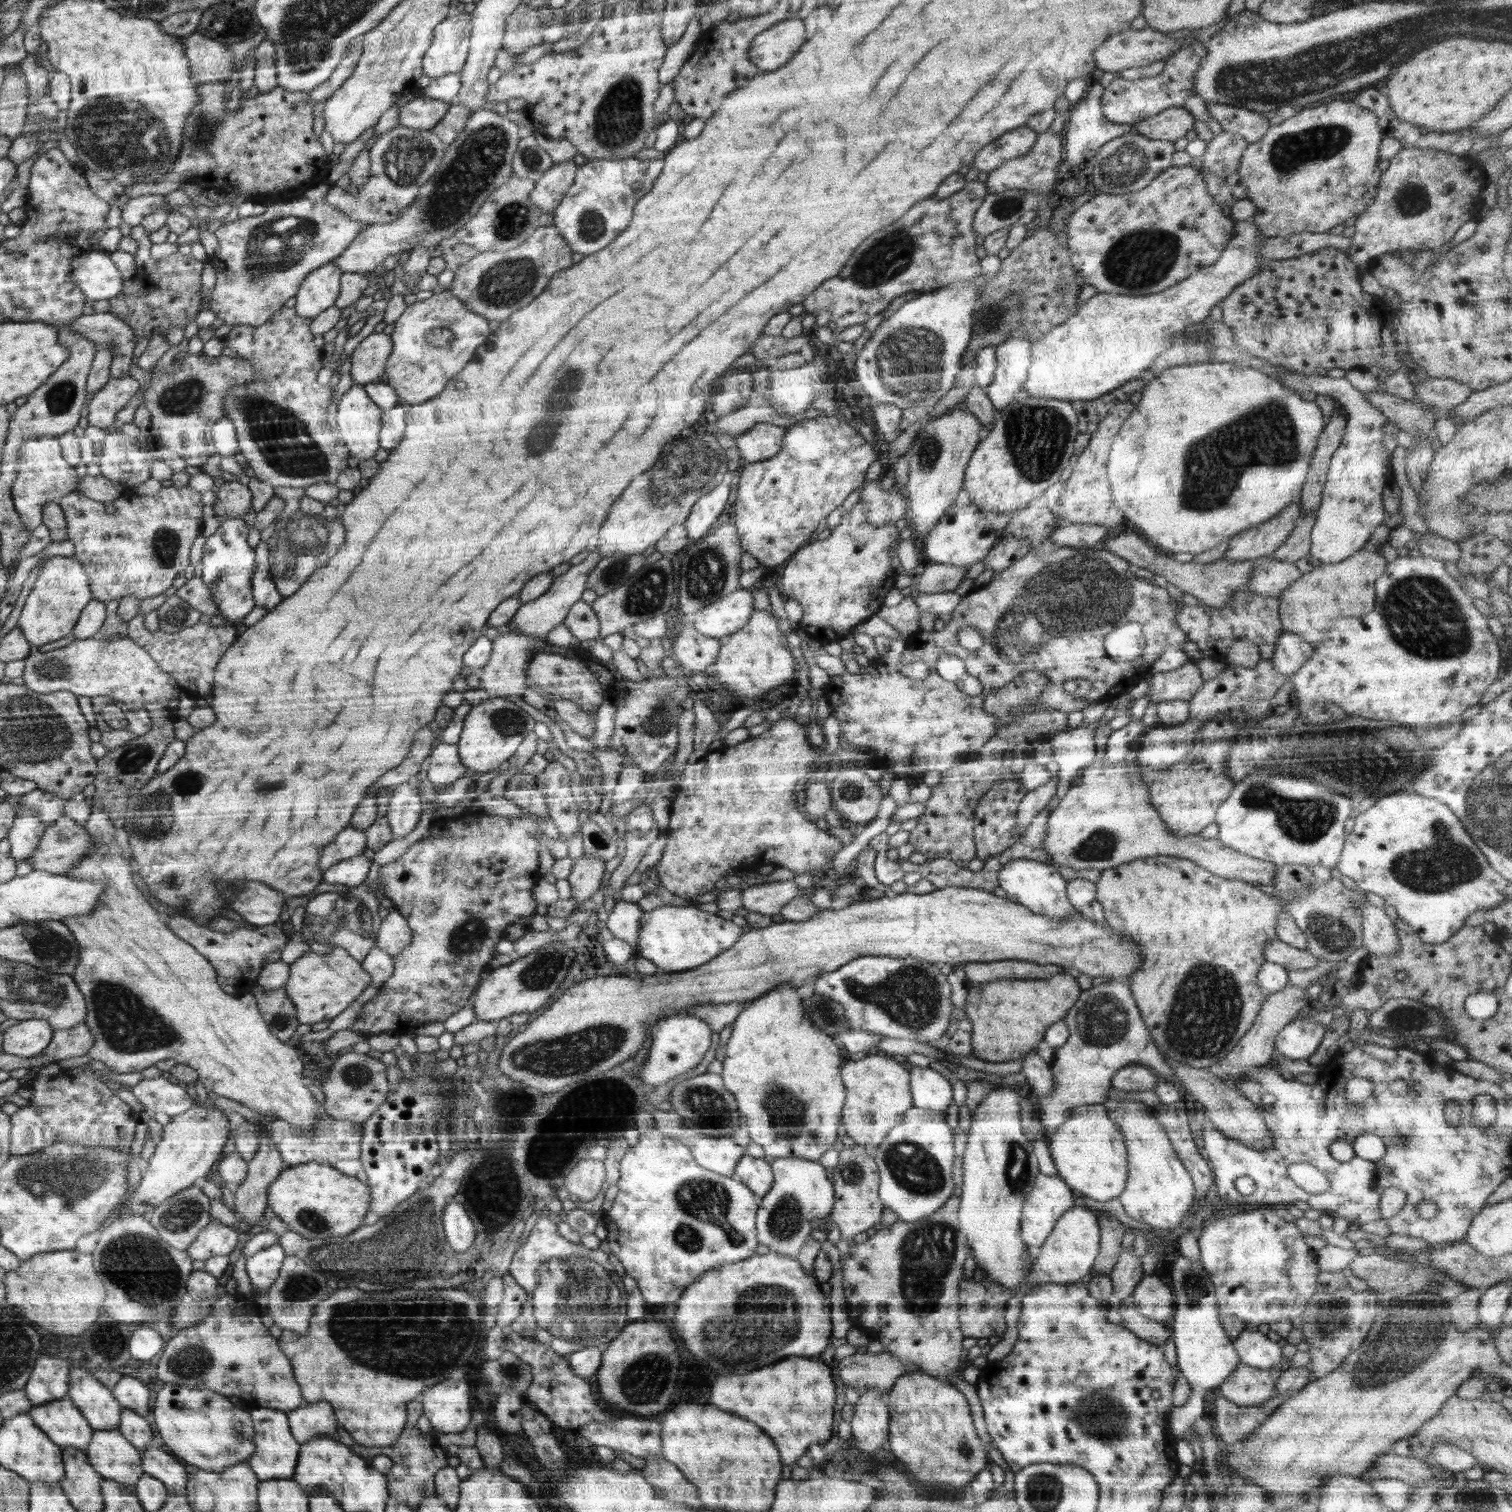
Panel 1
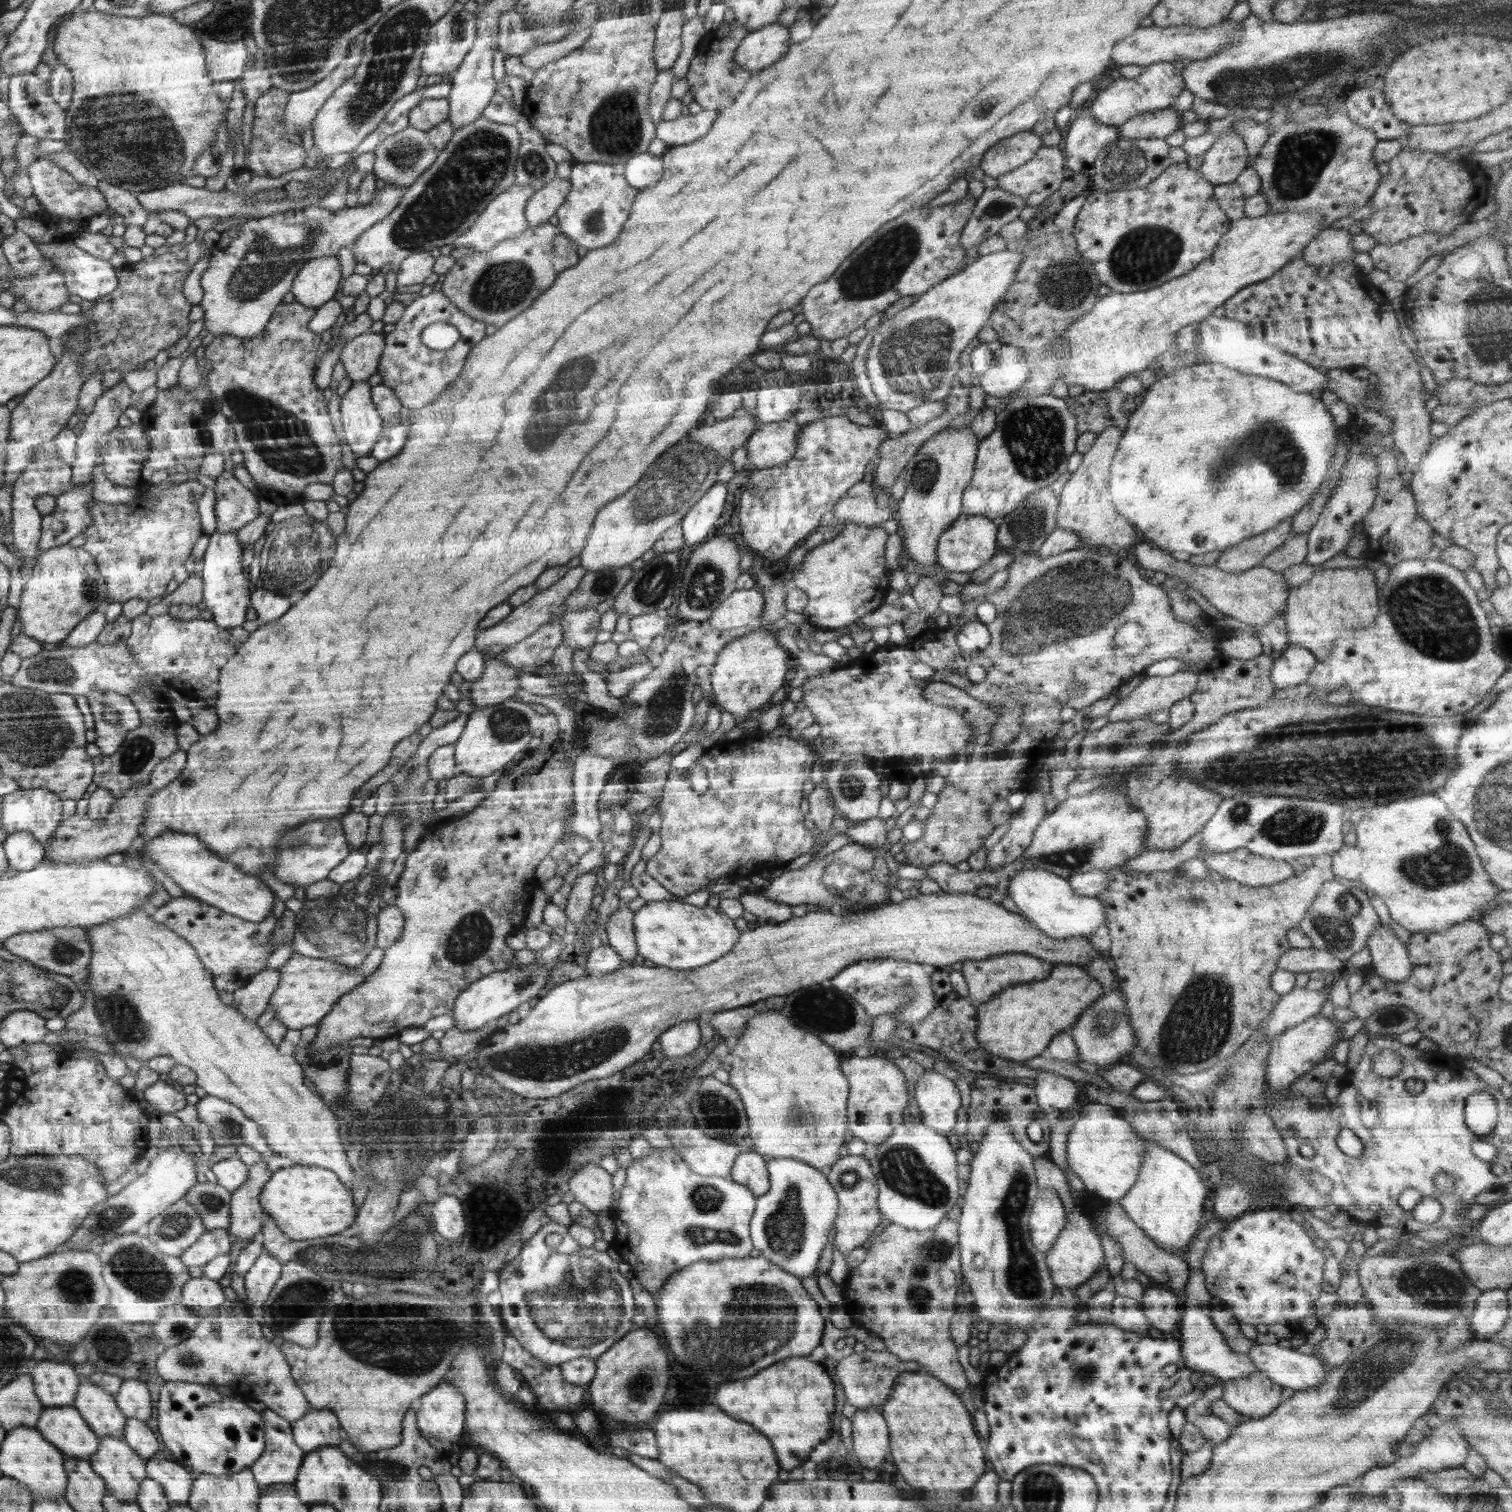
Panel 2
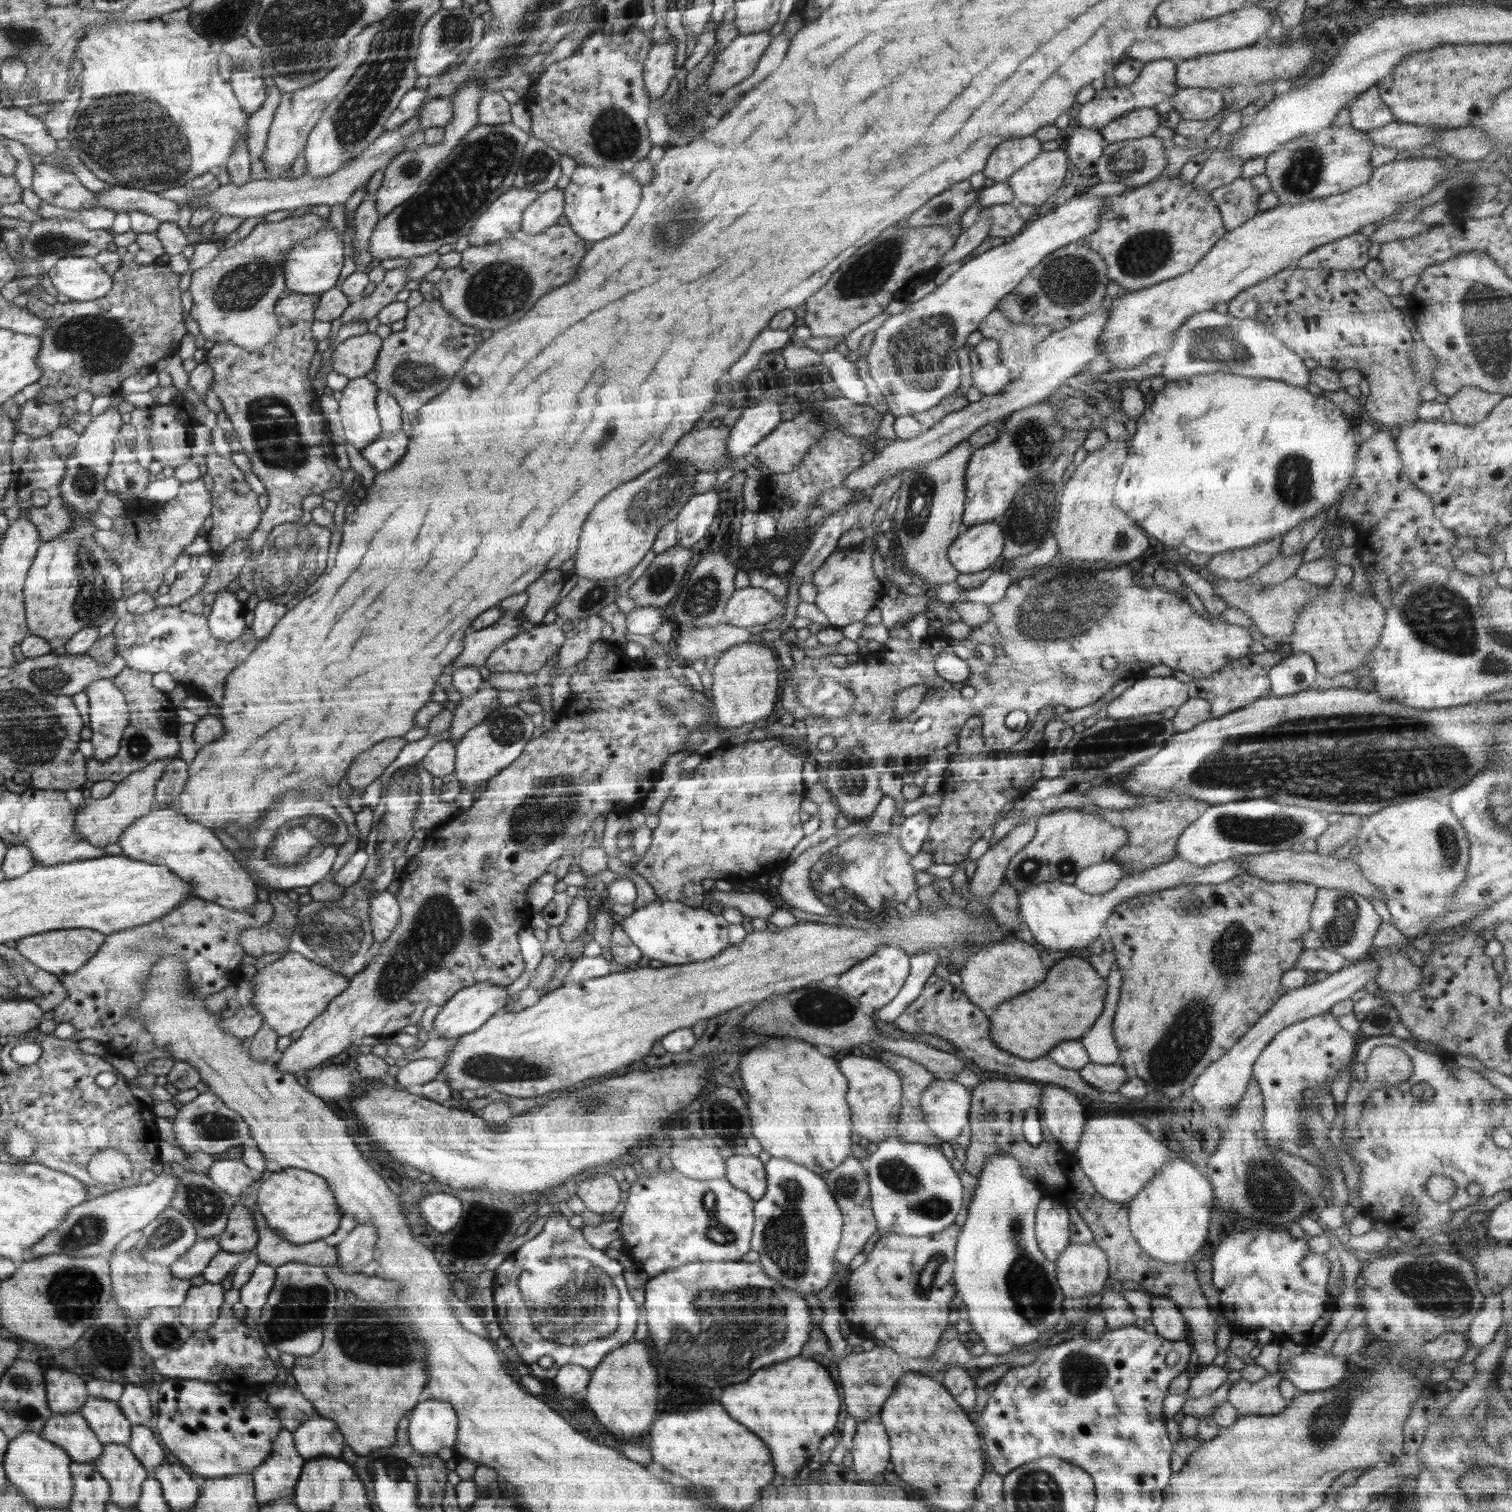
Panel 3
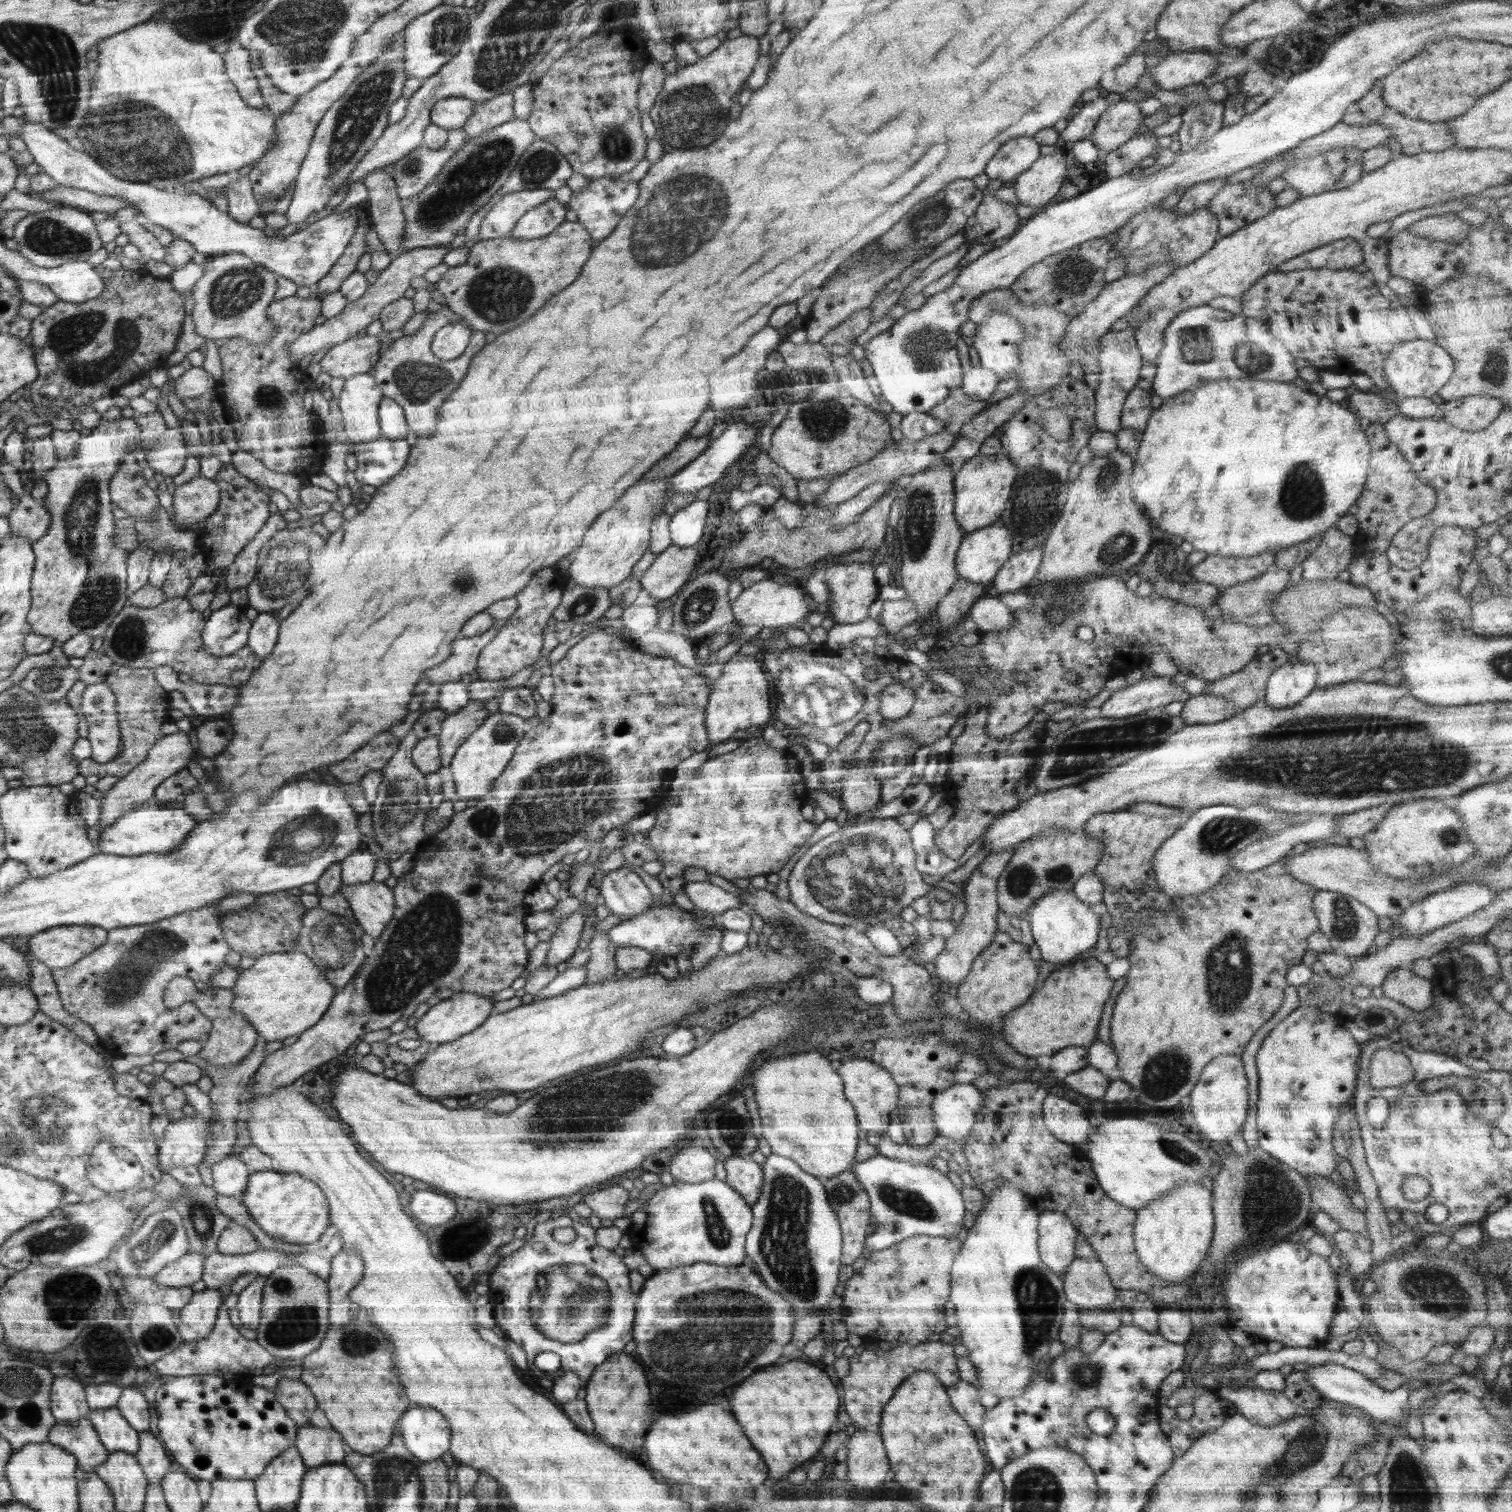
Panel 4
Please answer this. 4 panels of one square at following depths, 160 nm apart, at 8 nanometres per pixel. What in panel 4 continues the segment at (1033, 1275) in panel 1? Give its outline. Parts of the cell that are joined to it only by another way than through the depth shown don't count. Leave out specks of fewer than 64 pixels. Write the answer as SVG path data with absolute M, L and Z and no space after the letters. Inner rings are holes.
M1076 1257L1063 1274L1063 1289L1069 1306L1096 1310L1112 1305L1117 1288L1111 1283L1106 1267L1099 1259Z

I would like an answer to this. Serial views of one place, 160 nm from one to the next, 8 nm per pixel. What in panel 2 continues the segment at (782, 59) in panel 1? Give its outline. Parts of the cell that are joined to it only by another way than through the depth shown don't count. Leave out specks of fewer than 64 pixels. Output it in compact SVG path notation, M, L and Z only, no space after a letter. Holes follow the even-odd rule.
M779 22L750 31L735 52L736 64L744 70L757 73L779 60L789 49L789 28Z

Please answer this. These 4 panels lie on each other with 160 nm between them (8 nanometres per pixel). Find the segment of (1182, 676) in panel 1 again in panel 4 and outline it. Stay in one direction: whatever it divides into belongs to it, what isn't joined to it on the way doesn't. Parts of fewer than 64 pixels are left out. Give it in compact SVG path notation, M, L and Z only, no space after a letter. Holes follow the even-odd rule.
M1146 678L1138 684L1127 685L1114 691L1110 698L1100 705L1101 716L1134 716L1151 708L1165 707L1170 702L1186 702L1191 696L1184 687L1176 686L1171 678Z

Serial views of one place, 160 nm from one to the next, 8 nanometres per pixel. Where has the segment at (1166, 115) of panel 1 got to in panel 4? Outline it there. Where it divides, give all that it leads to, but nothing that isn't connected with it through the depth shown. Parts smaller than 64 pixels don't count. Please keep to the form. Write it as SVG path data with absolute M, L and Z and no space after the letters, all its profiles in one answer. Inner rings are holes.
M1124 98L1122 102L1117 102L1105 110L1088 139L1099 150L1112 152L1138 134L1144 117L1140 102Z

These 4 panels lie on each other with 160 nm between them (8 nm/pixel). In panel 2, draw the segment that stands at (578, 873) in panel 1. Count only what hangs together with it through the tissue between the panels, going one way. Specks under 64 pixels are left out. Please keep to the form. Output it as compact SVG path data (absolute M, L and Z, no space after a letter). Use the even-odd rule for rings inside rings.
M585 873L578 877L575 883L574 886L571 886L570 896L564 911L568 920L577 924L582 921L582 918L585 917L584 914L590 908L594 888L596 888L596 876Z

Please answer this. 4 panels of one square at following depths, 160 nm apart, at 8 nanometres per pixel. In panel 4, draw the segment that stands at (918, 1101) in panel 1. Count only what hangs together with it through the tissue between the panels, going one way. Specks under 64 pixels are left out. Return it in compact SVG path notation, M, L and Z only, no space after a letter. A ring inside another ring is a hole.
M972 1083L956 1084L936 1095L931 1108L938 1135L953 1141L970 1135L978 1122L982 1093Z

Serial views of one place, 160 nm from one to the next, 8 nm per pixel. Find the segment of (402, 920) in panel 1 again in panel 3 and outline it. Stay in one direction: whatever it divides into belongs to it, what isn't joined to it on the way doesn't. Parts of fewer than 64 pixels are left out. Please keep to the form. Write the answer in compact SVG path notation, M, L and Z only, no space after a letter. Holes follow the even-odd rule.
M384 891L372 897L367 906L373 940L384 943L398 926L402 915L398 898Z

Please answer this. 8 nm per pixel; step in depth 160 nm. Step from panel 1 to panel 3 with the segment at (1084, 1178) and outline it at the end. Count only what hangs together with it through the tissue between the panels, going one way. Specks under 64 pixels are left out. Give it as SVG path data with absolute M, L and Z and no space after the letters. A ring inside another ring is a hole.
M1084 1109L1085 1124L1078 1148L1072 1153L1080 1169L1090 1179L1094 1188L1106 1199L1126 1203L1172 1159L1172 1151L1160 1142L1157 1131L1136 1123L1130 1116L1092 1117Z

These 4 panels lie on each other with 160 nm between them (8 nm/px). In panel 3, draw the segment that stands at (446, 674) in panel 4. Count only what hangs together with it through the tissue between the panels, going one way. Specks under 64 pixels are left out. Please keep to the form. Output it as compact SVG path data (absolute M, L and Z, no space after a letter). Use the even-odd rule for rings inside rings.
M522 611L510 612L503 616L492 626L478 630L464 640L468 648L464 648L464 656L456 660L454 668L472 668L484 665L488 657L492 656L496 648L502 647L504 643L522 633L530 625L524 620Z

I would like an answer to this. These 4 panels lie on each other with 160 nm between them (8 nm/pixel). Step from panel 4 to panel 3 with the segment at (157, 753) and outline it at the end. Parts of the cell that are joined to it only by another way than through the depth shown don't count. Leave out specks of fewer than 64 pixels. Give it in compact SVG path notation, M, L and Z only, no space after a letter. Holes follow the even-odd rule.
M180 754L168 759L154 761L143 770L128 775L115 787L106 798L94 801L90 805L85 805L75 816L73 831L79 837L98 848L105 848L107 844L118 843L131 824L134 824L143 816L146 816L155 806L155 786L166 771L166 766L172 760L180 758Z

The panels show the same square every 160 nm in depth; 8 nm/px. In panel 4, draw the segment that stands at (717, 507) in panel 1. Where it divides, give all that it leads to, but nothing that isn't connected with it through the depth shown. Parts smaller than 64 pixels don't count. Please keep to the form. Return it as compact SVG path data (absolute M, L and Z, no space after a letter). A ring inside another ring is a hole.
M697 499L676 511L669 520L672 545L694 547L702 538L708 511L708 501Z

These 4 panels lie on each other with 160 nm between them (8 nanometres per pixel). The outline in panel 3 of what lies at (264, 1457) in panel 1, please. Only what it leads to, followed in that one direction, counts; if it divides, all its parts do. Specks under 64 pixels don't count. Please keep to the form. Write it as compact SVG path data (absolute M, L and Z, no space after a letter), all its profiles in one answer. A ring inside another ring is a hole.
M284 1429L279 1433L280 1440L276 1440L272 1460L268 1460L268 1464L261 1464L260 1468L256 1467L256 1472L251 1472L255 1481L255 1495L260 1504L292 1498L306 1466L306 1459L299 1455L295 1444L294 1432Z

